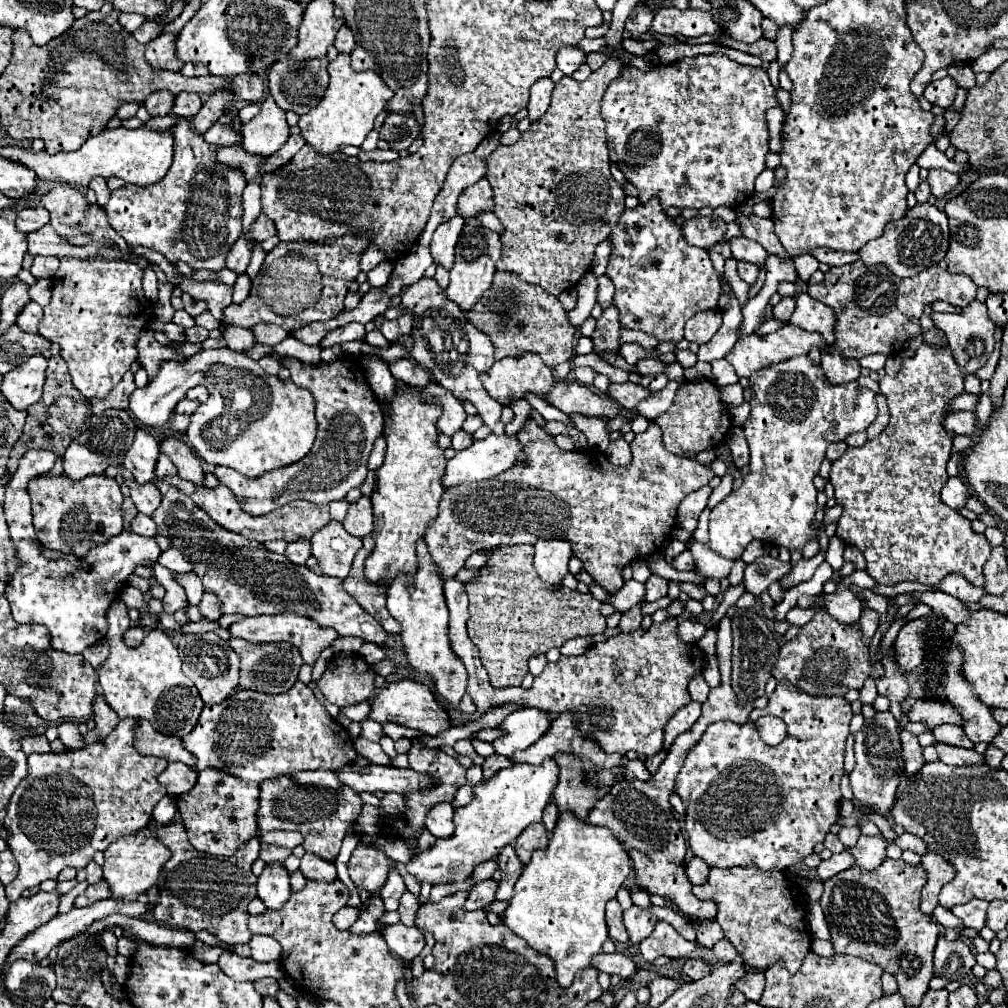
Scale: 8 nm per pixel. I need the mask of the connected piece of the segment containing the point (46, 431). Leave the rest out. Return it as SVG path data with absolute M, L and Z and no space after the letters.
M51 356L49 368L47 368L47 380L43 386L43 396L39 402L35 402L33 406L27 408L27 422L25 422L23 434L9 454L9 460L7 460L9 474L13 474L17 470L17 462L27 450L33 450L33 448L41 450L43 448L43 450L55 452L57 456L63 456L65 448L79 436L81 426L89 414L91 414L89 400L85 400L81 396L81 392L77 392L73 388L65 360L61 356Z

